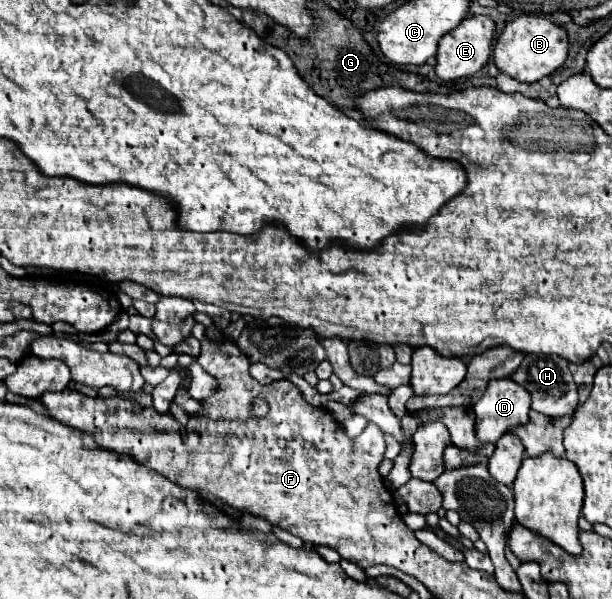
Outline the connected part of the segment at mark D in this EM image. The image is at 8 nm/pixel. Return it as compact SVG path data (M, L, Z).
M508 378L490 380L484 396L474 406L474 412L478 440L494 444L510 428L526 424L530 394Z

